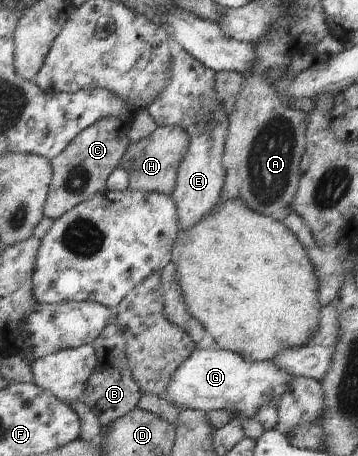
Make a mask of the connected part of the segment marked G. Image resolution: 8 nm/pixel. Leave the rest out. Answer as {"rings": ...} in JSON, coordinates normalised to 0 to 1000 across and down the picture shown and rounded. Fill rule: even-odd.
{"rings":[[[547,763],[531,783],[486,811],[475,844],[453,871],[497,901],[508,897],[570,906],[628,901],[668,917],[709,919],[721,890],[743,882],[771,882],[816,829],[793,811],[771,807],[757,789],[687,794],[665,776],[617,763],[601,768]]]}

